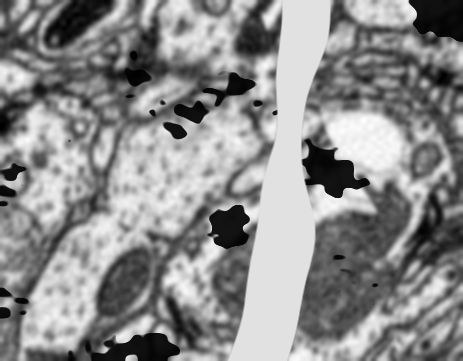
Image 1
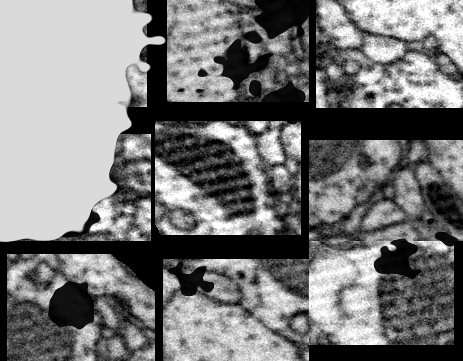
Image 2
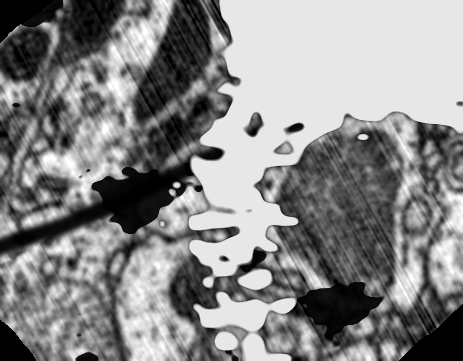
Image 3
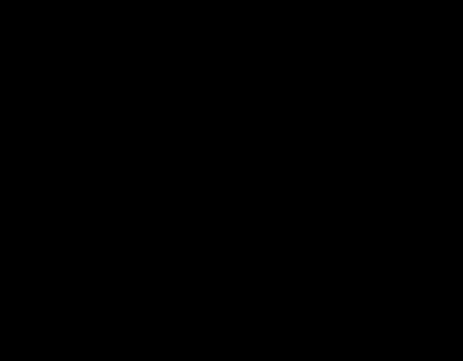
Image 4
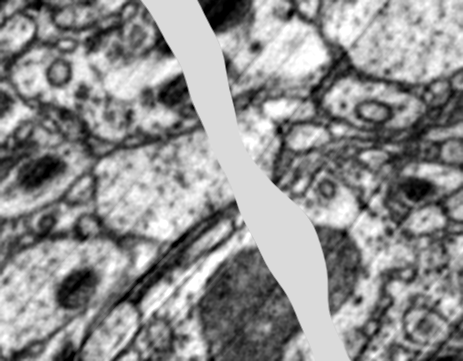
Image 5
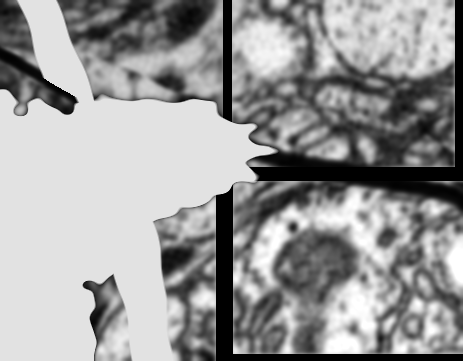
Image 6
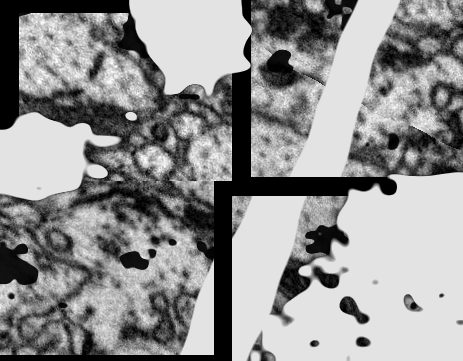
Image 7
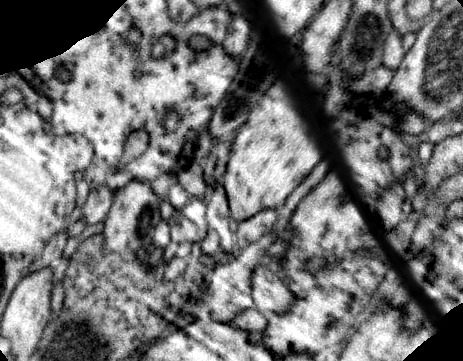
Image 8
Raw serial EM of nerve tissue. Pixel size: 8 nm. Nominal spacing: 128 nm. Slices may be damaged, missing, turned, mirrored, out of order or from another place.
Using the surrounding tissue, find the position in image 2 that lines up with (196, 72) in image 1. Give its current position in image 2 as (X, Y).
(260, 223)

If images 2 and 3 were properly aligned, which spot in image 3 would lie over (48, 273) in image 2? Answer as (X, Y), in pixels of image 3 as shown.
(423, 218)

